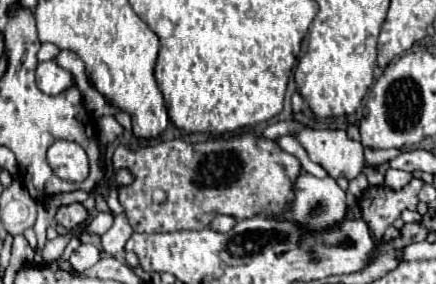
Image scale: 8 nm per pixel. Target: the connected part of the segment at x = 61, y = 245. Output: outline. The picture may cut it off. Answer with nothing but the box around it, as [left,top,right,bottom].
[43,234,71,262]

